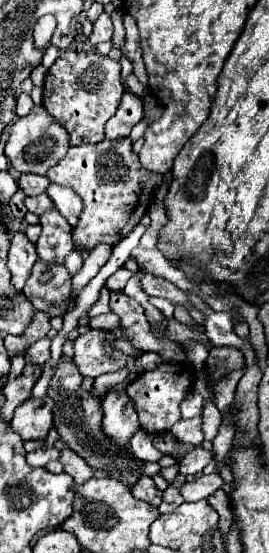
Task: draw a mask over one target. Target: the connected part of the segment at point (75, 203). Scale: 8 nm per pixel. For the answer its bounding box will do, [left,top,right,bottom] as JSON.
[45,182,83,226]

